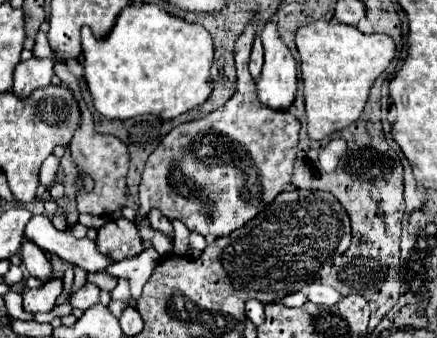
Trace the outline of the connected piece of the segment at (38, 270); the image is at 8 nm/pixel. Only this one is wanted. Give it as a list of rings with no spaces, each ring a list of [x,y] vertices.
[[[22,240],[22,258],[24,258],[24,266],[28,268],[28,272],[38,278],[40,282],[52,280],[52,264],[46,258],[44,250],[40,250],[36,244]]]

